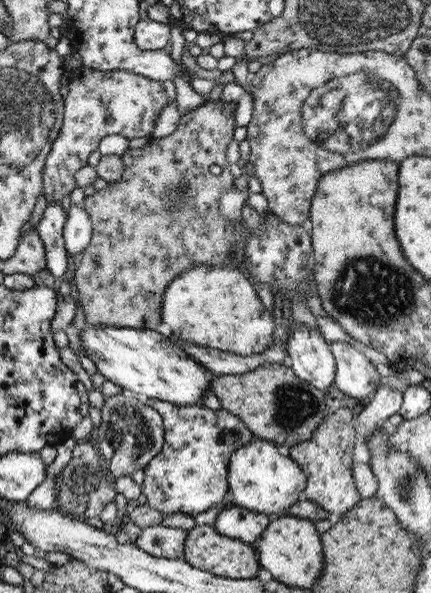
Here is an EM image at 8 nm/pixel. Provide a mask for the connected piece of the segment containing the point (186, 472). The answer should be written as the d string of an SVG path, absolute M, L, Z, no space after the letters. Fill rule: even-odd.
M142 399L146 406L160 414L163 427L163 442L160 452L148 460L143 469L143 481L140 491L146 497L145 504L152 509L168 516L180 512L194 518L199 512L216 505L228 491L228 461L234 450L252 441L252 434L242 425L242 422L230 414L228 410L212 411L203 405L178 406L158 399Z

